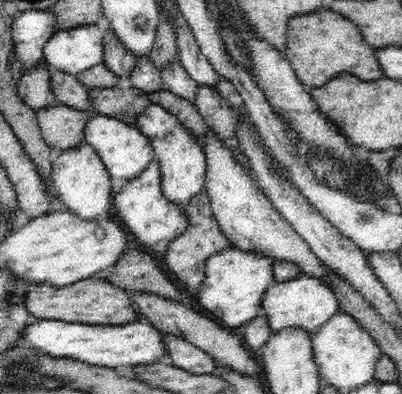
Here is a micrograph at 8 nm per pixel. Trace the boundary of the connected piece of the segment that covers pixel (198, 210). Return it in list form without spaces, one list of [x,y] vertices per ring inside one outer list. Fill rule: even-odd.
[[[203,191],[190,198],[190,202],[184,206],[183,210],[186,211],[188,219],[187,229],[180,236],[165,244],[160,258],[162,258],[164,268],[176,278],[176,282],[180,282],[184,290],[197,290],[203,284],[208,258],[217,252],[226,251],[232,247],[232,244],[227,239],[227,235],[223,234],[215,219],[208,193]]]

